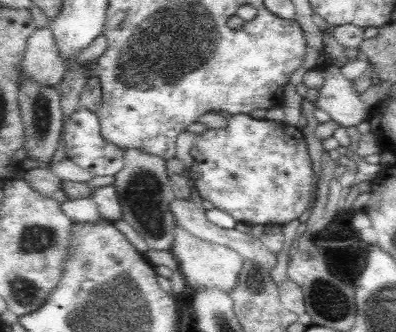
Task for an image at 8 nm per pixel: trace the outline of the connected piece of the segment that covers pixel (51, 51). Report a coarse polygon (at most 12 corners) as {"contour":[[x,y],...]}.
{"contour":[[48,26],[27,39],[20,74],[56,88],[66,73]]}

